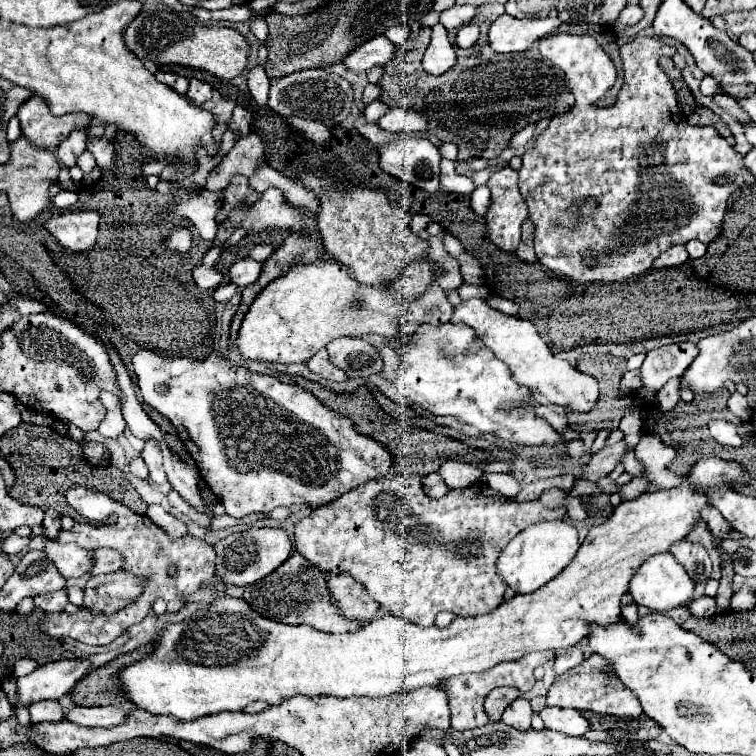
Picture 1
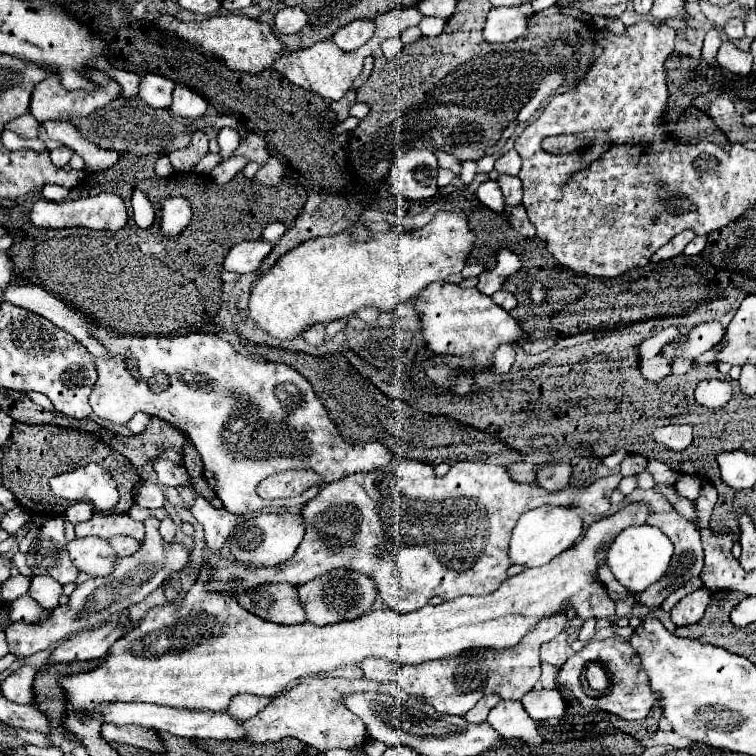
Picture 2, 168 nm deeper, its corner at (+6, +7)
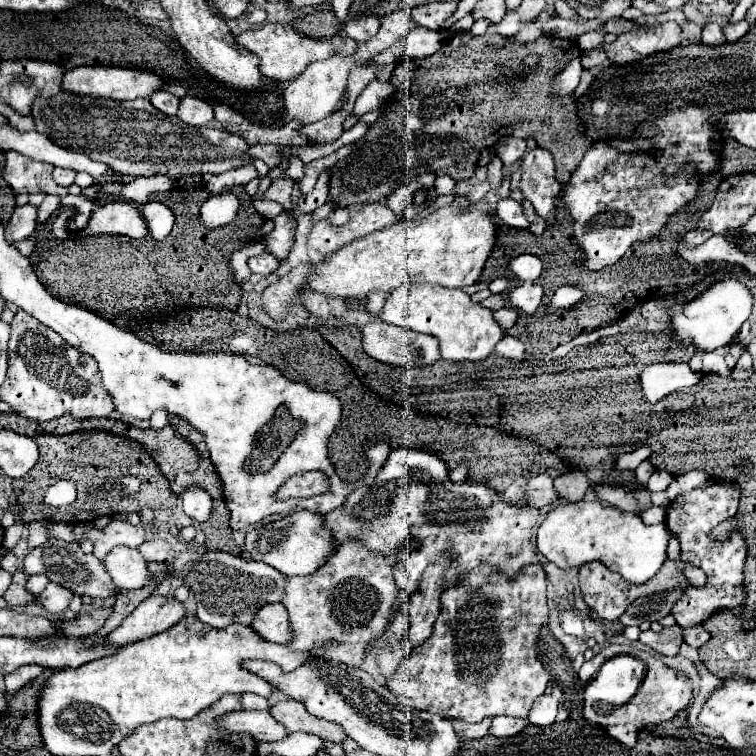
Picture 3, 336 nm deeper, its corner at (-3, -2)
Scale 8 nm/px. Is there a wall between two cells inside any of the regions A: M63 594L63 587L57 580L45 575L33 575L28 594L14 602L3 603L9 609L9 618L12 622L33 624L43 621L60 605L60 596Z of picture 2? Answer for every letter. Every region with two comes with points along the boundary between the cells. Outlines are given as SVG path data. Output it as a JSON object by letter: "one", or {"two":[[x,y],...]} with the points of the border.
{"A":{"two":[[28,595],[40,605],[51,611]]}}

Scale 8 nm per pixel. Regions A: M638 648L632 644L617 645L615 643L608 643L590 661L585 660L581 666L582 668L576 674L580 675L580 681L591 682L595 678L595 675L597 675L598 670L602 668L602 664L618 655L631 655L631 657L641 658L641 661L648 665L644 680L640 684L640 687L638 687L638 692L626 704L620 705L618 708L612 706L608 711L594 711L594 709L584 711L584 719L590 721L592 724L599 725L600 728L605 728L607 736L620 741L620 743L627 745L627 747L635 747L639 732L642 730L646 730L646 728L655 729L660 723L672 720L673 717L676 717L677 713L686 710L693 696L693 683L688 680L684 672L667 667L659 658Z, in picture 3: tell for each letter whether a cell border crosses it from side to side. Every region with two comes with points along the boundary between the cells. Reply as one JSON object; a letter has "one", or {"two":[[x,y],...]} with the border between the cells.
{"A":"one"}

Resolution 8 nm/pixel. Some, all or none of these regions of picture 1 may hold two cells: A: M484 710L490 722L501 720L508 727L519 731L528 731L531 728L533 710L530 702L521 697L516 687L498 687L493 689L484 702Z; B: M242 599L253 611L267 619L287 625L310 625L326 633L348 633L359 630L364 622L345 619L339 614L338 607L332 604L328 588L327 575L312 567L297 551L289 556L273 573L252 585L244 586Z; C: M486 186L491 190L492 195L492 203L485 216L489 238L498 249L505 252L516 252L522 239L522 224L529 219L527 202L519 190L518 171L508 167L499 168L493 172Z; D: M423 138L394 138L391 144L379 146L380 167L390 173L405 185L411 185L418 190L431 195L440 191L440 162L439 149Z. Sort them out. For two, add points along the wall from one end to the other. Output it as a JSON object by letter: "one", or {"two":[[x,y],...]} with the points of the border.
{"A":{"two":[[520,696],[516,697],[504,709],[500,717],[501,719]]},"B":"one","C":"one","D":"one"}

